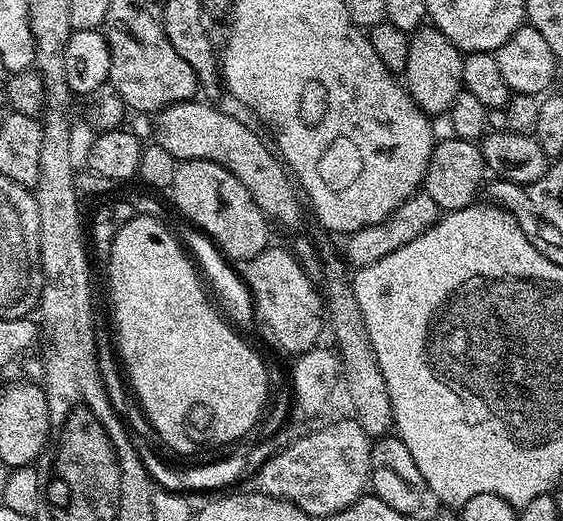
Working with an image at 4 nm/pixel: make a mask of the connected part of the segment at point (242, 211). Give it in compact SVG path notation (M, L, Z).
M194 158L182 161L175 172L171 193L174 204L193 221L190 223L234 263L250 262L270 245L271 226L265 213L255 204L251 192L247 192L237 177L219 163Z

